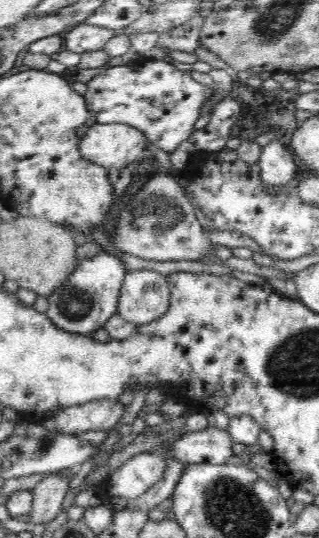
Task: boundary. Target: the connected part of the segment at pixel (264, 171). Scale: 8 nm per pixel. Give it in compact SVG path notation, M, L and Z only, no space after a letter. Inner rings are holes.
M276 139L262 147L257 163L264 184L283 186L297 175L292 152Z

